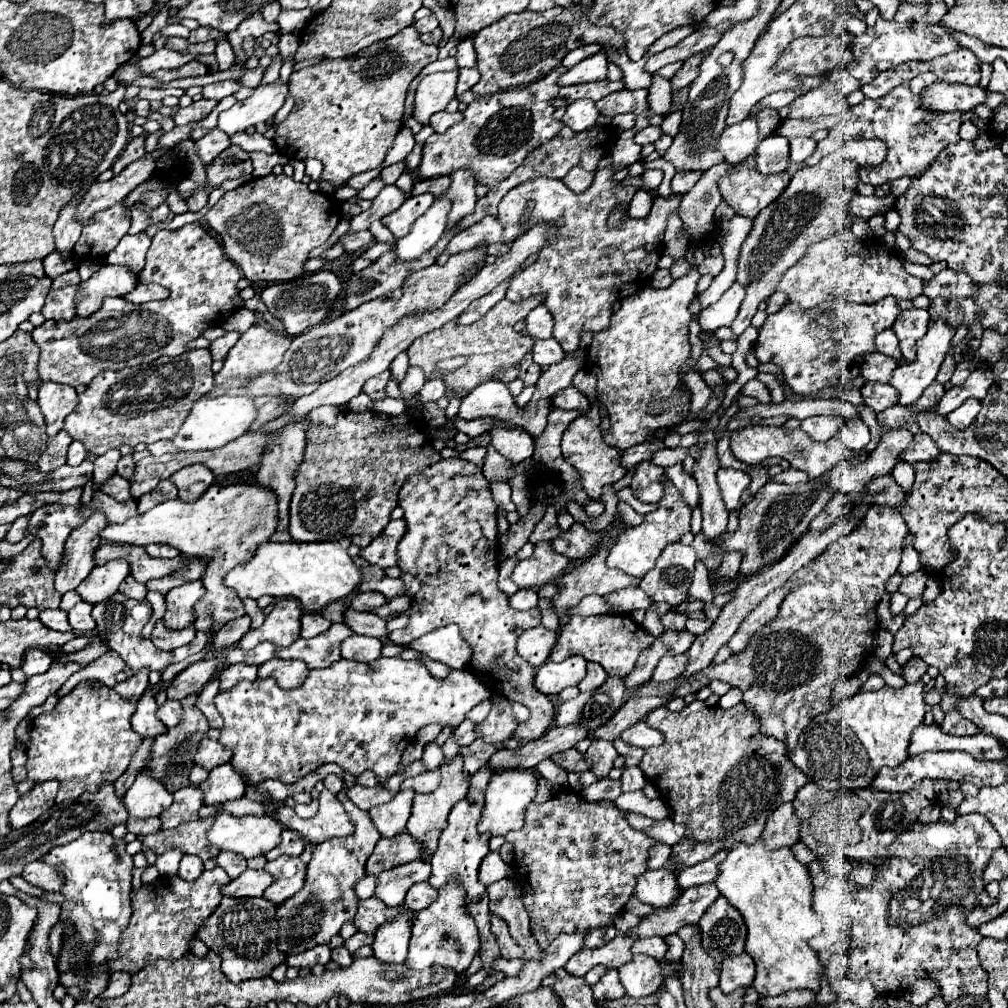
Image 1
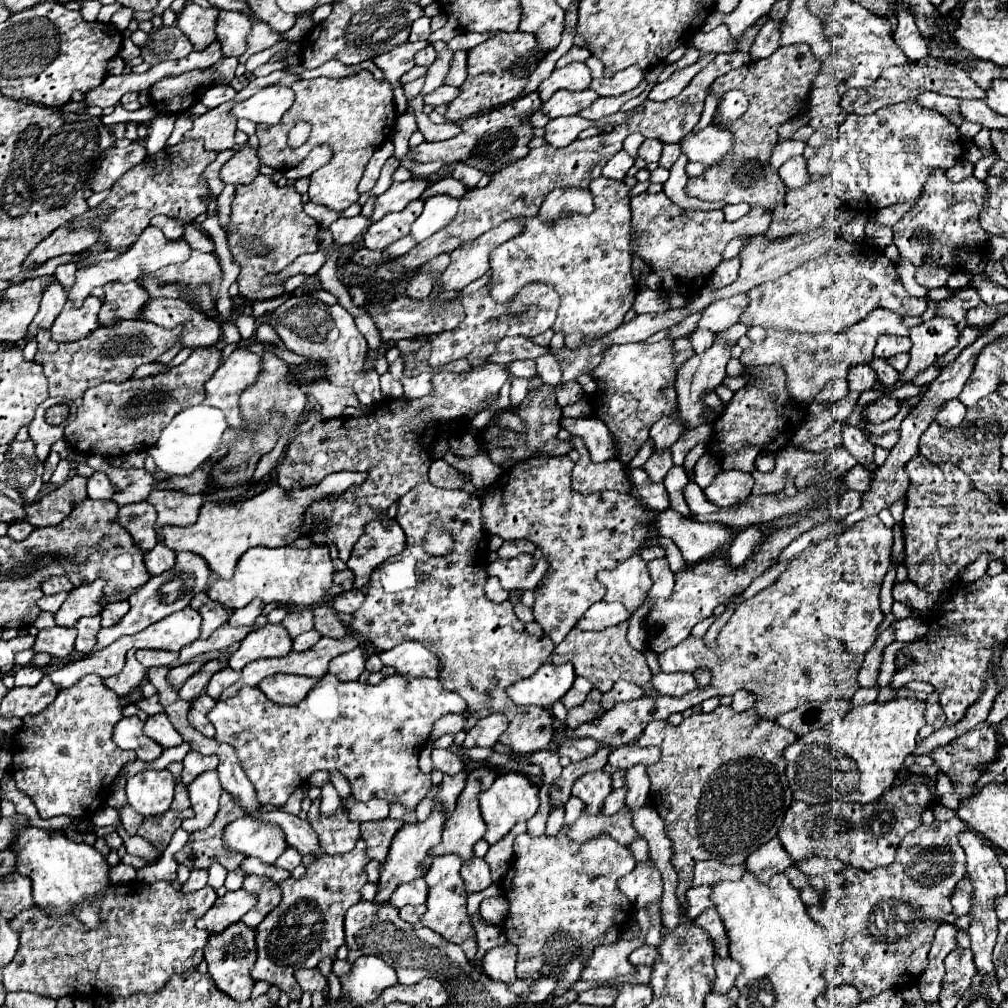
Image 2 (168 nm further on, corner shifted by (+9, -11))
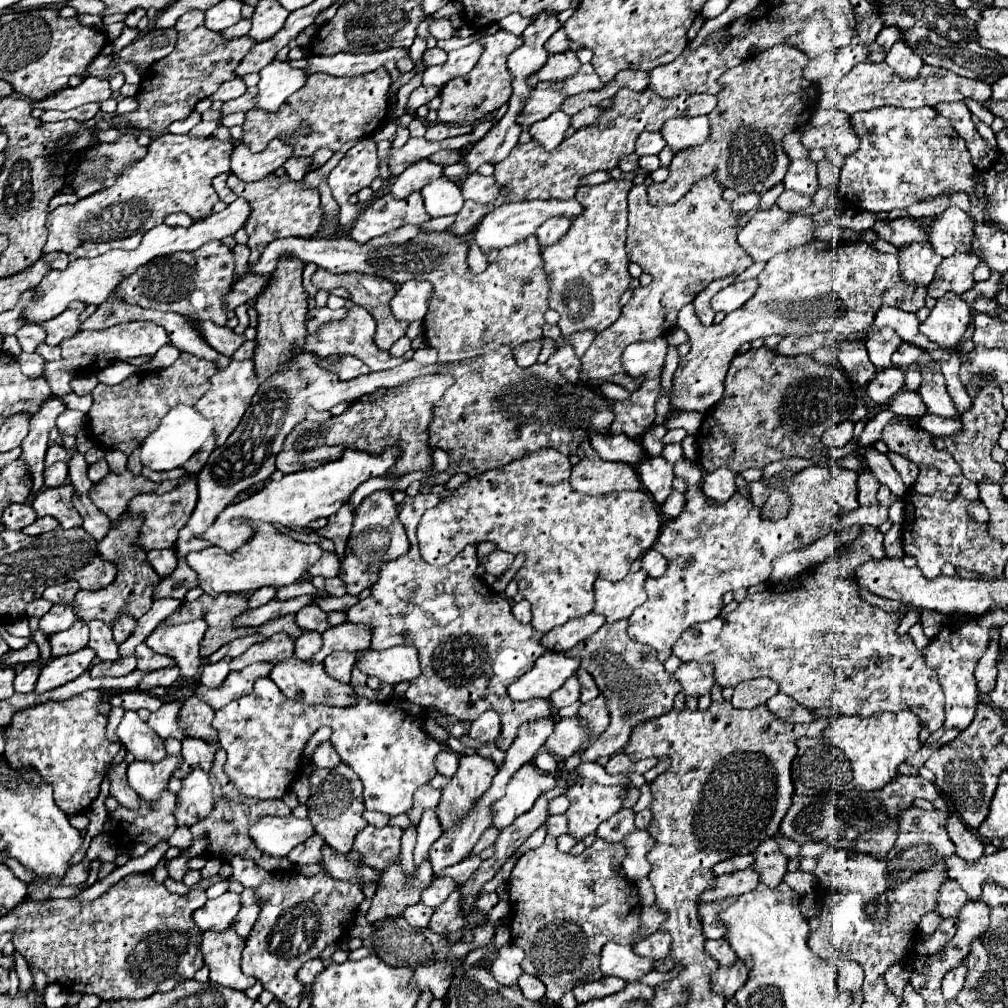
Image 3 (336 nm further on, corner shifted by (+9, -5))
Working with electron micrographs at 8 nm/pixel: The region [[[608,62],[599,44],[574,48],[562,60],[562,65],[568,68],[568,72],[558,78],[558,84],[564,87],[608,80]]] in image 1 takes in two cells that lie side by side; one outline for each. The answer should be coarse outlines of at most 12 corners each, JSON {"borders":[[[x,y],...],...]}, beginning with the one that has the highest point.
{"borders":[[[599,44],[579,46],[565,55],[568,69],[602,51]],[[599,51],[558,78],[560,87],[608,80]]]}

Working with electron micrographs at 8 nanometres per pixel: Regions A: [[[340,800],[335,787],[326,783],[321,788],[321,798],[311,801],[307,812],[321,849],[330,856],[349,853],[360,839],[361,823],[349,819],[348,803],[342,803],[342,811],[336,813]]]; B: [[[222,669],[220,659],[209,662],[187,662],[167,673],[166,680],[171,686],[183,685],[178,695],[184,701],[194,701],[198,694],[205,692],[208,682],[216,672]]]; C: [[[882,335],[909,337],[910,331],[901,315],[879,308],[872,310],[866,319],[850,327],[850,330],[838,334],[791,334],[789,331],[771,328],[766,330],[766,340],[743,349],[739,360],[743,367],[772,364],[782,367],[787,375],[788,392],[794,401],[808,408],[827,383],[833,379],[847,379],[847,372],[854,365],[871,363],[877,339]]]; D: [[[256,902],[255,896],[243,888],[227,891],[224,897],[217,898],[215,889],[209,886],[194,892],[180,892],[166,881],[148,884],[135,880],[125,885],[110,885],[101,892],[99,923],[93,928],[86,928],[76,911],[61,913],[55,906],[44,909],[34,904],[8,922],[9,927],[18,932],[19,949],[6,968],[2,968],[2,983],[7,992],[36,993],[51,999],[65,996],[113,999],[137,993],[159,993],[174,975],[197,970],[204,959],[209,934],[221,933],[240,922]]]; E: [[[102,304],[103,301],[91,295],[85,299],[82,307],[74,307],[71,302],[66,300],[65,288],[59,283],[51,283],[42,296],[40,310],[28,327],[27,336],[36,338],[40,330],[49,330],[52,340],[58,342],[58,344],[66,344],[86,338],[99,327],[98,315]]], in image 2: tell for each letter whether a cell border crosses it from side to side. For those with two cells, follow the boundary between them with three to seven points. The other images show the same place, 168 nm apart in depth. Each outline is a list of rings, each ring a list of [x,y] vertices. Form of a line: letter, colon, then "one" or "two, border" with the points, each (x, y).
A: two, border (321, 798), (319, 806), (320, 811), (324, 815), (331, 815), (335, 811)
B: two, border (204, 663), (193, 673), (183, 684)
C: one
D: two, border (217, 898), (195, 923), (198, 928), (205, 930), (208, 934)
E: two, border (68, 301), (55, 317), (49, 329)

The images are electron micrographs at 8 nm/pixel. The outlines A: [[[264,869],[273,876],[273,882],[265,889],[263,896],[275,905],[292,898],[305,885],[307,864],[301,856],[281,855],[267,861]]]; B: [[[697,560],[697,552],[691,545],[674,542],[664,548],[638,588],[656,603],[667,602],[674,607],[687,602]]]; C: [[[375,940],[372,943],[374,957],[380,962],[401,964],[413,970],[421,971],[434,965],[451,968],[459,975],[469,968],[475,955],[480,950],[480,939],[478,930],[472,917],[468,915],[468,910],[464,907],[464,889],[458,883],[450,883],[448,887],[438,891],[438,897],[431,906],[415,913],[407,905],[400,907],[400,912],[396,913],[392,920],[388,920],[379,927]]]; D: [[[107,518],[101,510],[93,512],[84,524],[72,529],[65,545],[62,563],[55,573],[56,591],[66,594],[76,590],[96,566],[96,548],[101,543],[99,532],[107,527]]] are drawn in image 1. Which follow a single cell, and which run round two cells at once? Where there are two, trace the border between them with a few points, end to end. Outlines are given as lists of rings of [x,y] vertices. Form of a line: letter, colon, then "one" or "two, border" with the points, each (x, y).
A: one
B: one
C: two, border (416, 913), (411, 923), (411, 935), (404, 962)
D: one

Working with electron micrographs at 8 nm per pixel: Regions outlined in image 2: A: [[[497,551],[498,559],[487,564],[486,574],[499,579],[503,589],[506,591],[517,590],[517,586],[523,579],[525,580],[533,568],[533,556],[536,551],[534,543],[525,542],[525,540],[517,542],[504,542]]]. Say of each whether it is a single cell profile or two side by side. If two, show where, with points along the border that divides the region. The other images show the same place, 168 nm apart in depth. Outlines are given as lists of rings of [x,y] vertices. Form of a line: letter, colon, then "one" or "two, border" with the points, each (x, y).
A: two, border (533, 555), (521, 552), (511, 558), (499, 558)

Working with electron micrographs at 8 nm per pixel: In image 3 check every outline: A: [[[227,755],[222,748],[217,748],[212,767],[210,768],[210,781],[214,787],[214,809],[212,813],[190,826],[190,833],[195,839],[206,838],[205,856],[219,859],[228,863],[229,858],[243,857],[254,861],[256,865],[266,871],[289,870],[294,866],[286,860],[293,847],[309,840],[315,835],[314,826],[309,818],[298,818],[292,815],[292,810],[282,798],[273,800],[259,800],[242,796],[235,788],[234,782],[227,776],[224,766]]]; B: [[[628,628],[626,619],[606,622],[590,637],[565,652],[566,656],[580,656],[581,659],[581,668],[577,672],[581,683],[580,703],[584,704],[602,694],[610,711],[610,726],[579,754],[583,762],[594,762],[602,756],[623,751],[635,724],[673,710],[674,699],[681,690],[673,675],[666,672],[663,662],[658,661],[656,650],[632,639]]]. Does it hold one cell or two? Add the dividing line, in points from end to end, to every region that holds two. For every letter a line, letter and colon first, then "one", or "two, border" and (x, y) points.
A: two, border (291, 814), (261, 816), (247, 829), (250, 840), (259, 849), (272, 856), (284, 858)
B: two, border (581, 668), (593, 678), (600, 693)

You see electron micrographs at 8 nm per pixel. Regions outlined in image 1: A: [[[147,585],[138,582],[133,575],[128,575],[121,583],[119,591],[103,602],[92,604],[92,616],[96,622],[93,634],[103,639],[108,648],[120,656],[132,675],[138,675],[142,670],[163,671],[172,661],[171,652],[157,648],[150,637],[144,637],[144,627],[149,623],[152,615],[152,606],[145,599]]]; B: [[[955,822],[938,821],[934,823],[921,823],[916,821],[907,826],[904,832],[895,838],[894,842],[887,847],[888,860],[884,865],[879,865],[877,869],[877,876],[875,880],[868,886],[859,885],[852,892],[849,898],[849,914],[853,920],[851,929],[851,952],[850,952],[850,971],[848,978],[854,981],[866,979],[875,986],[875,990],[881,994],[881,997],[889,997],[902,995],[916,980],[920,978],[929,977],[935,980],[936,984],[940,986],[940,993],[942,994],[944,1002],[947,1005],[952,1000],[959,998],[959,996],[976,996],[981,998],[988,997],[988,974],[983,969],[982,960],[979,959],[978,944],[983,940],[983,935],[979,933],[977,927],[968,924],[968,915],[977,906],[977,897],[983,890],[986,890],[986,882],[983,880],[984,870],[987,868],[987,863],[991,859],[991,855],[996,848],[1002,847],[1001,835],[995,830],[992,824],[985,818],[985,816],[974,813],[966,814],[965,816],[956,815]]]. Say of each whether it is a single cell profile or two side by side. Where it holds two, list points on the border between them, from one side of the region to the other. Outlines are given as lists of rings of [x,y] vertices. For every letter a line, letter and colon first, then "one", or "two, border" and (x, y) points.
A: two, border (119, 591), (131, 598), (144, 599)
B: one

